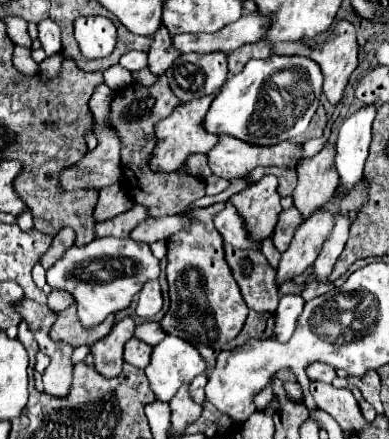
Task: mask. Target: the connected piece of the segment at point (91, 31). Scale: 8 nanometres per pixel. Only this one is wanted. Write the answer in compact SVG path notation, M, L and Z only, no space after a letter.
M87 16L75 22L75 40L87 60L105 58L115 50L117 26L105 16Z

